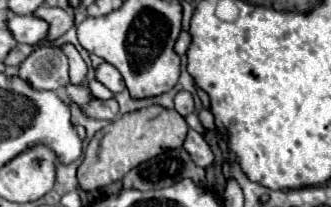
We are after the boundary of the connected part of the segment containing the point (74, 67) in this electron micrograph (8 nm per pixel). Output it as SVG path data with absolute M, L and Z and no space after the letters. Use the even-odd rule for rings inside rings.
M65 42L65 44L61 46L61 50L63 50L63 54L65 54L67 60L69 60L69 76L71 76L71 82L73 82L73 84L81 84L81 82L85 80L85 74L87 74L87 66L85 66L81 54L79 54L77 48L75 48L73 44L69 44L69 42Z

